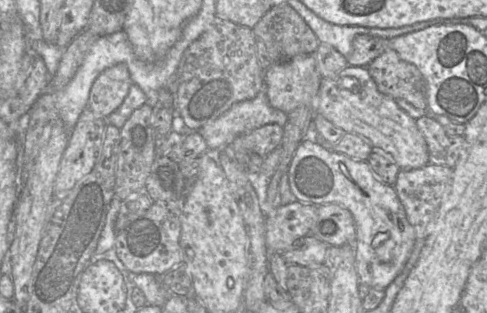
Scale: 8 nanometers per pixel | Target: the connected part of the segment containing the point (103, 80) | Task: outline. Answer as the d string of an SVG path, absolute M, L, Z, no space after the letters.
M124 64L105 69L91 86L87 108L102 119L106 118L123 103L132 84Z

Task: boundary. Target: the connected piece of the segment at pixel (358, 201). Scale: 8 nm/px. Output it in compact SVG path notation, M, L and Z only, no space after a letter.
M309 140L302 141L296 149L288 168L288 180L298 202L317 206L333 203L352 214L356 225L354 252L359 282L385 290L402 271L416 240L394 186L381 182L367 161L326 150Z

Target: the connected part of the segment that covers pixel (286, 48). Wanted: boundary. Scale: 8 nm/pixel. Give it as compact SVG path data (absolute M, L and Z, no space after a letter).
M287 3L270 7L252 30L255 37L257 58L264 71L294 56L312 54L320 44L319 39L305 20Z

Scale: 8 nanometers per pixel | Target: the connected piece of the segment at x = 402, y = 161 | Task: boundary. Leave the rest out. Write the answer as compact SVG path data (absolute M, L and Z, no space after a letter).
M348 65L336 76L321 78L316 113L345 133L362 137L374 150L390 154L401 170L418 169L430 163L427 144L416 126L416 120L403 111L394 99L378 91L365 66Z

